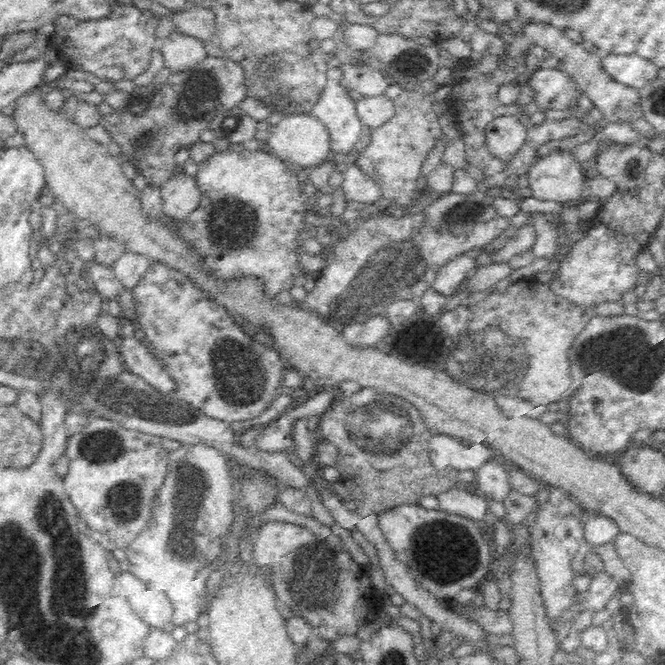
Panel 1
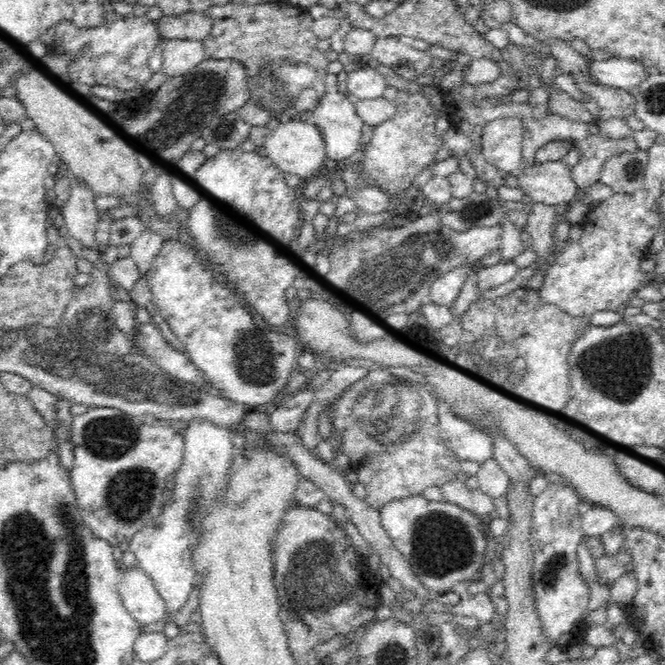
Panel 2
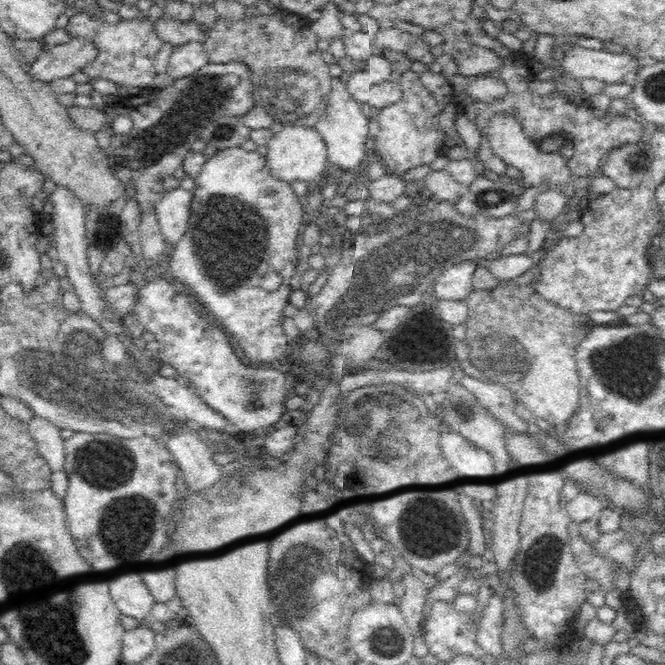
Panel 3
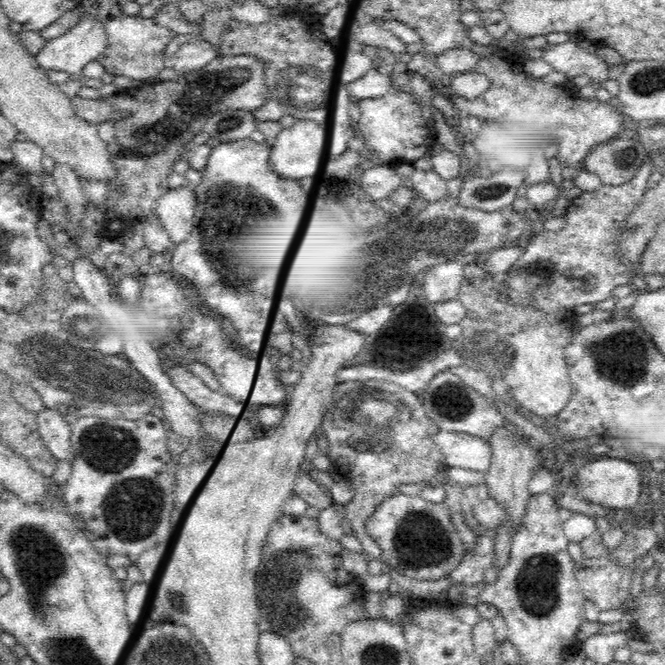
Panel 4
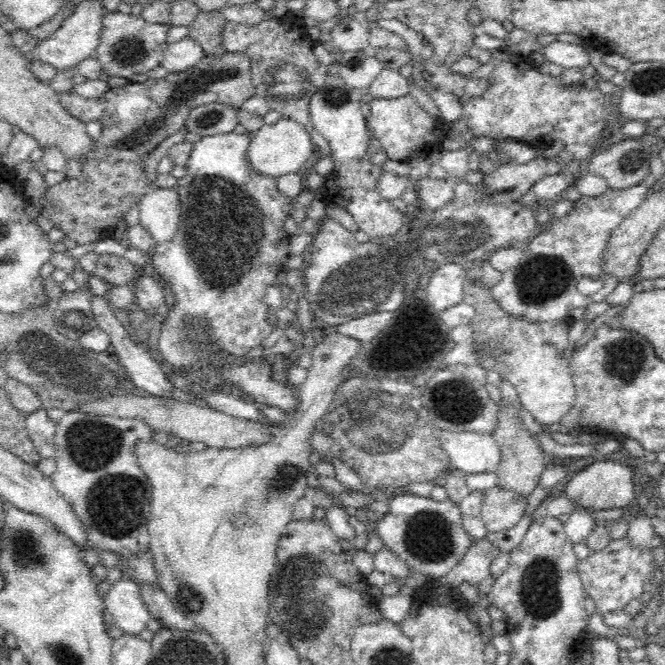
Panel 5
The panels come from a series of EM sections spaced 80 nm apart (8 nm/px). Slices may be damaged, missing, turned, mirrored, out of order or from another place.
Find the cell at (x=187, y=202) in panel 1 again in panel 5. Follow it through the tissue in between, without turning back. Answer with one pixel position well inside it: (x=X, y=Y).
(x=160, y=214)

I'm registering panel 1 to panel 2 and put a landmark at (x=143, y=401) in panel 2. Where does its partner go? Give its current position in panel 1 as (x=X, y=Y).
(x=131, y=414)

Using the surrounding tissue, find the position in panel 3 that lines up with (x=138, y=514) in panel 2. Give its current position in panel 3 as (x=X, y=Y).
(x=138, y=546)

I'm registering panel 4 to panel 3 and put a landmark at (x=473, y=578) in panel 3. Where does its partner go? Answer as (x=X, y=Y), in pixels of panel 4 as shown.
(x=470, y=597)

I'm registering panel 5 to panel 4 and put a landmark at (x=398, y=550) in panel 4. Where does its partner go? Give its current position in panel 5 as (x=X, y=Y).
(x=407, y=553)

